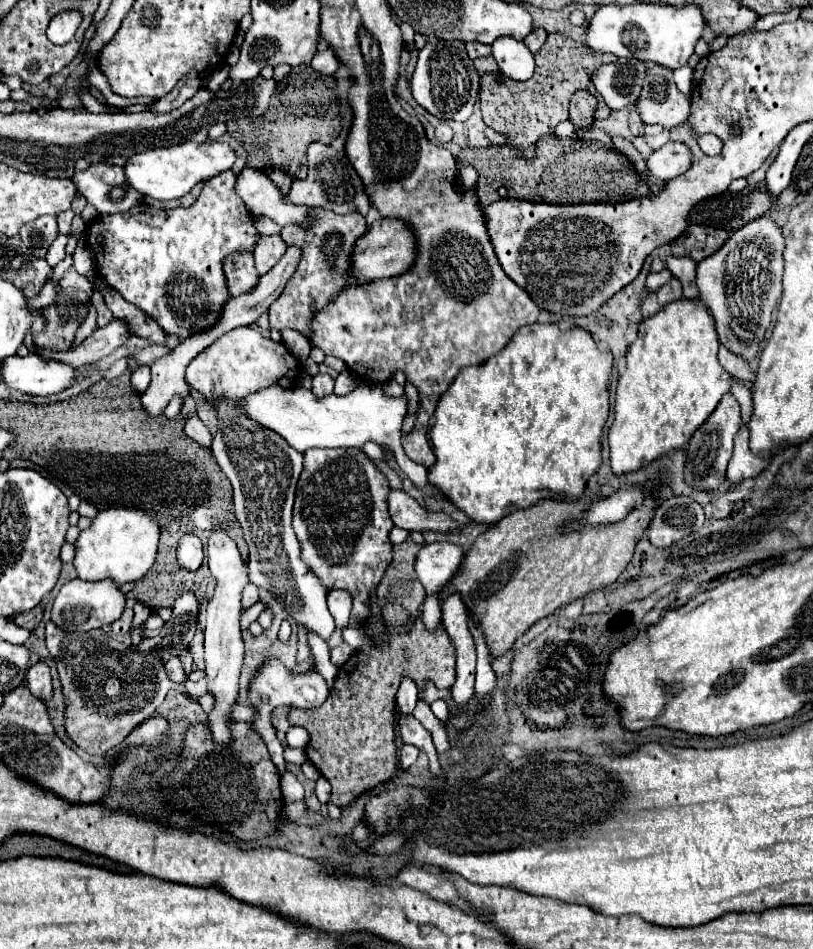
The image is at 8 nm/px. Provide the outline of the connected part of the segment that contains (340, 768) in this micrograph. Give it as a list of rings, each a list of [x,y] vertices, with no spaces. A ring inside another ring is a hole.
[[[416,621],[406,635],[392,635],[388,643],[374,643],[366,645],[362,651],[354,653],[350,661],[340,667],[334,695],[324,701],[322,707],[316,709],[290,709],[290,723],[300,725],[310,733],[308,743],[308,759],[320,769],[320,773],[330,781],[332,785],[332,797],[330,801],[336,807],[350,805],[356,797],[362,793],[374,789],[380,783],[386,783],[398,775],[398,761],[390,761],[390,757],[396,759],[396,745],[394,745],[394,701],[396,701],[396,689],[400,685],[402,675],[410,675],[418,689],[424,687],[426,681],[434,681],[440,687],[452,687],[456,681],[456,669],[454,669],[454,645],[448,639],[448,633],[440,629],[438,633],[428,633],[424,629],[422,621]]]

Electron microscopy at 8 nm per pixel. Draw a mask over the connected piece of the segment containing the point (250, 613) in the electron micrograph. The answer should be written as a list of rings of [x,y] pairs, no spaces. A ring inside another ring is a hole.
[[[256,603],[250,609],[244,609],[244,613],[242,613],[242,631],[246,631],[250,627],[250,623],[254,623],[258,619],[258,615],[264,611],[264,607],[266,607],[264,603]]]

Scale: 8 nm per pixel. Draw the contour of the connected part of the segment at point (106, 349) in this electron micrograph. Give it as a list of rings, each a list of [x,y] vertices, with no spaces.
[[[112,319],[106,327],[96,329],[74,351],[64,351],[64,353],[54,353],[54,351],[44,351],[44,349],[38,349],[38,351],[48,359],[64,361],[64,363],[70,363],[72,367],[82,367],[82,365],[96,363],[98,359],[110,355],[114,349],[126,345],[130,341],[130,337],[132,335],[128,335],[128,327],[124,327],[124,323],[120,323],[120,319]]]

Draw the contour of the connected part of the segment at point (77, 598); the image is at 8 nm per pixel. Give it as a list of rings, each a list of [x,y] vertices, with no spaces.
[[[72,579],[66,585],[62,585],[62,589],[58,591],[52,605],[50,619],[64,631],[80,633],[80,631],[92,631],[92,629],[100,629],[104,625],[114,623],[122,615],[122,611],[124,611],[124,595],[110,579],[94,581],[94,583]]]

